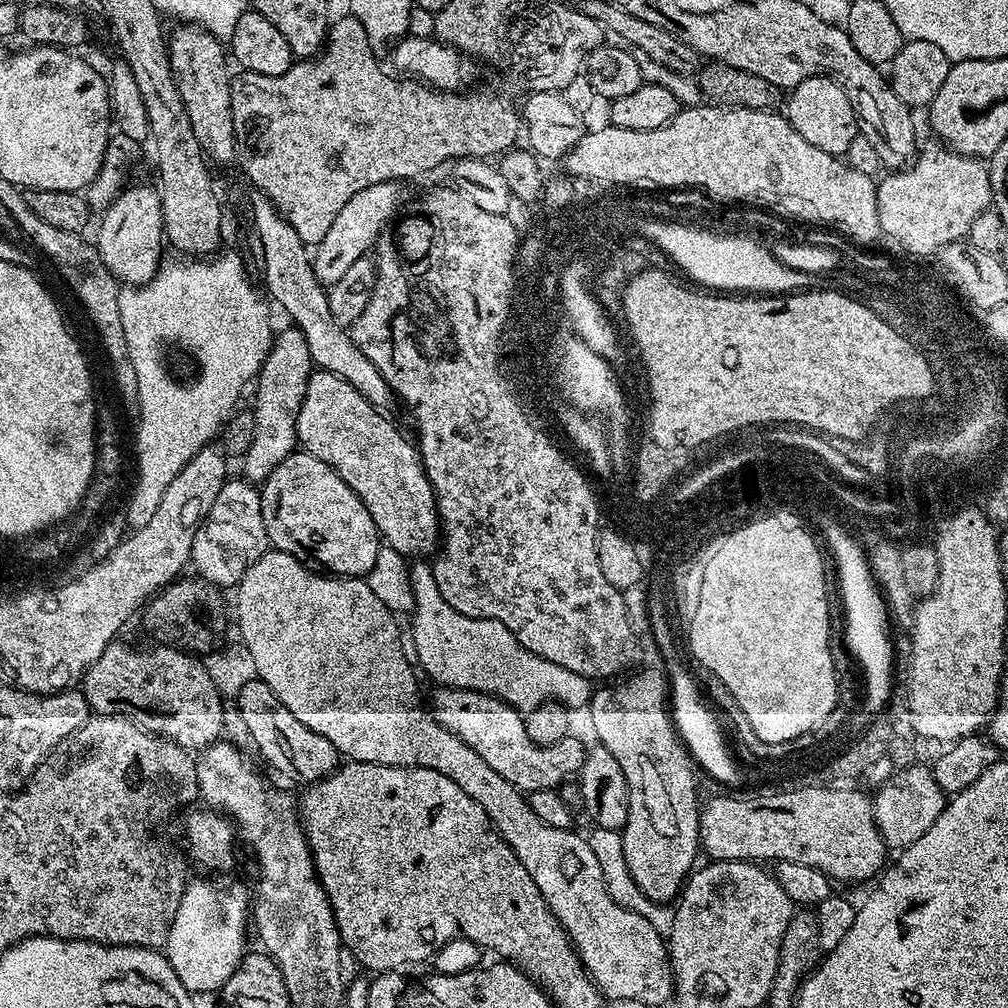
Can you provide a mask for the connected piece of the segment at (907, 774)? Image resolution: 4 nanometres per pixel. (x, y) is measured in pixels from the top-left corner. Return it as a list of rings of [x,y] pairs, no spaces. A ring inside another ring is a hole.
[[[913,762],[908,768],[896,770],[887,781],[875,789],[872,796],[874,818],[884,839],[885,849],[903,850],[909,848],[914,842],[918,842],[918,838],[922,838],[922,834],[926,834],[926,830],[930,830],[930,826],[934,826],[934,818],[938,818],[938,814],[942,814],[945,803],[946,793],[938,786],[931,767],[923,768],[920,762]]]

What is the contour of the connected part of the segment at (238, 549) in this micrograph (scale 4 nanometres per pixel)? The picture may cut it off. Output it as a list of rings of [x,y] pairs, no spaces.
[[[229,478],[225,480],[214,506],[210,506],[207,516],[194,534],[191,567],[197,568],[199,575],[209,584],[235,586],[246,574],[246,570],[258,558],[269,551],[266,522],[262,522],[262,502],[255,483],[247,479]]]

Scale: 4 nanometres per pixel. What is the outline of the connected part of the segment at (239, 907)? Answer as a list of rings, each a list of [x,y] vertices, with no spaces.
[[[189,879],[162,949],[174,974],[178,974],[178,982],[193,994],[219,993],[230,974],[238,970],[240,960],[246,954],[244,927],[247,924],[249,927],[250,900],[248,904],[248,892],[242,885]]]

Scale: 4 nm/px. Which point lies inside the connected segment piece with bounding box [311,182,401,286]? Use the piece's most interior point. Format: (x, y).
(357, 227)

